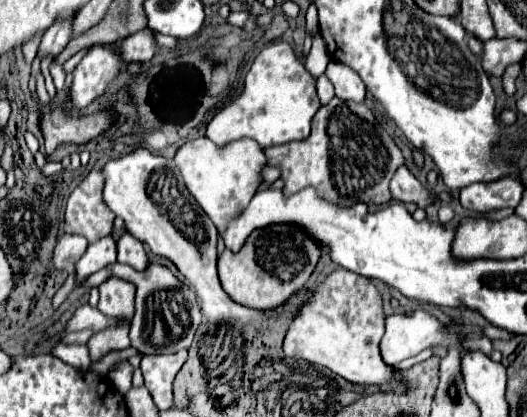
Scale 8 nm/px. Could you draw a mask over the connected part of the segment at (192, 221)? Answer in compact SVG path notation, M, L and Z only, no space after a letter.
M138 147L118 159L108 161L102 167L102 173L106 179L102 189L104 203L116 217L124 219L126 231L130 231L142 243L146 243L152 249L152 253L168 257L178 265L180 273L196 289L206 319L212 325L220 325L234 319L244 325L252 325L256 333L262 335L270 321L268 313L234 303L224 293L216 273L218 231L210 217L196 203L196 199L188 193L176 165L162 155L148 151L146 147Z

